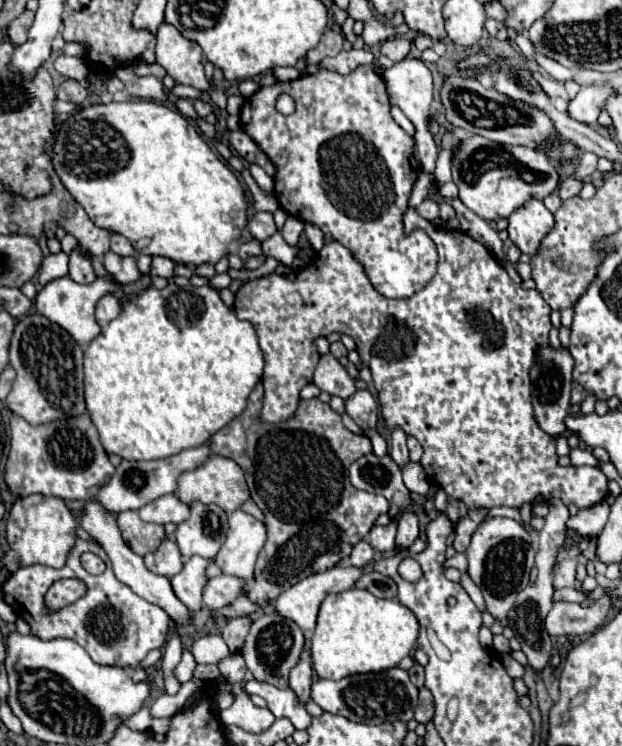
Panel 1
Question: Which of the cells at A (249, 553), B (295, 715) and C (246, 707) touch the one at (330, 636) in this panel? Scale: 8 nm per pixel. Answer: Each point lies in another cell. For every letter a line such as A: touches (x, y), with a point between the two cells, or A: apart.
A: apart
B: apart
C: apart

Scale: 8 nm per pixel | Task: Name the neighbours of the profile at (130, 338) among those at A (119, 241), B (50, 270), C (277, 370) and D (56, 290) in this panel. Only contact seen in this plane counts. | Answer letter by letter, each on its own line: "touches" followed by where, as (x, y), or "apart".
A: apart
B: apart
C: touches (256, 337)
D: touches (95, 337)

